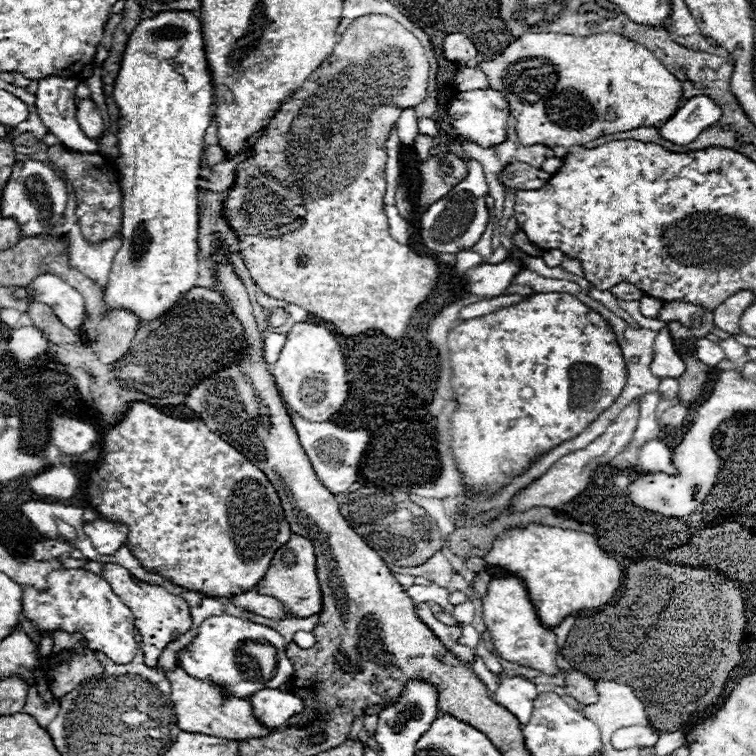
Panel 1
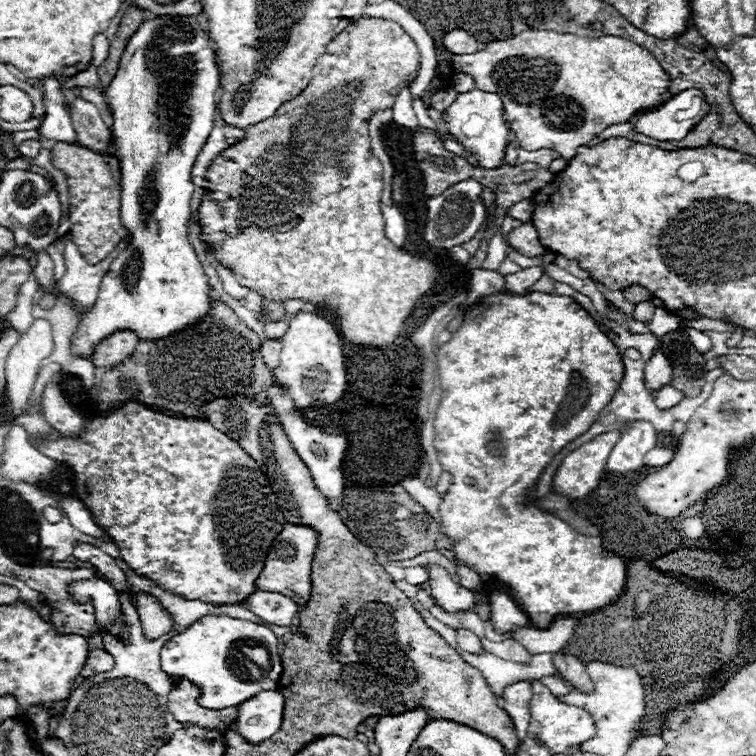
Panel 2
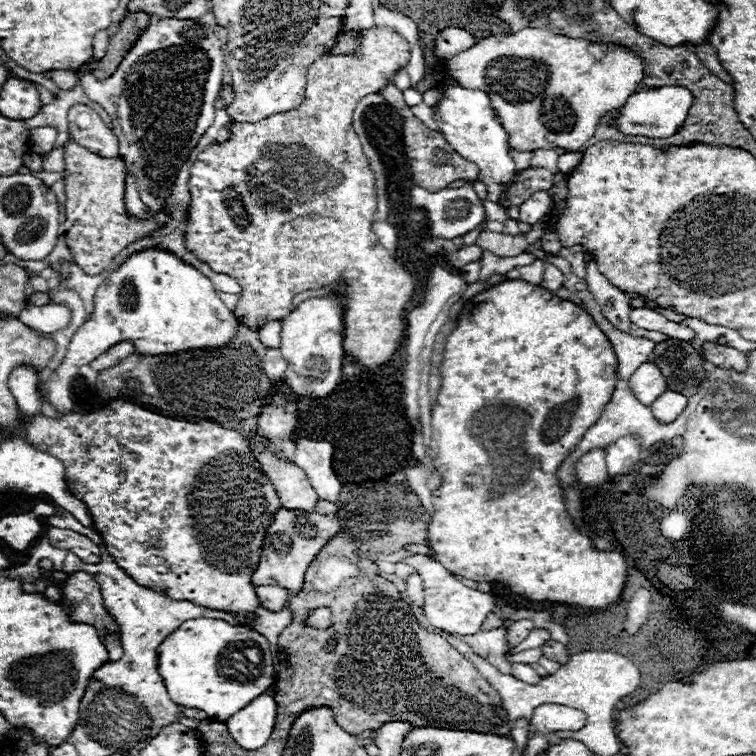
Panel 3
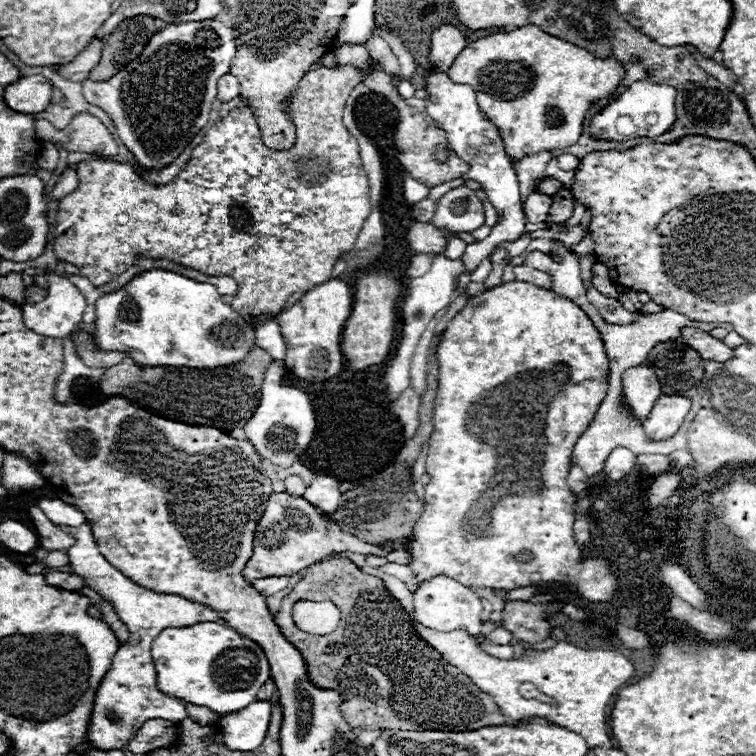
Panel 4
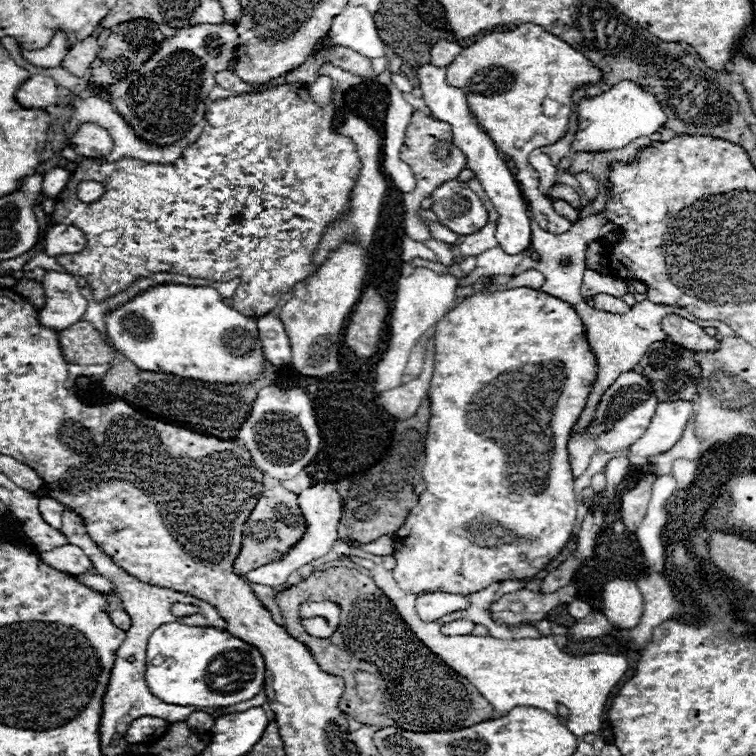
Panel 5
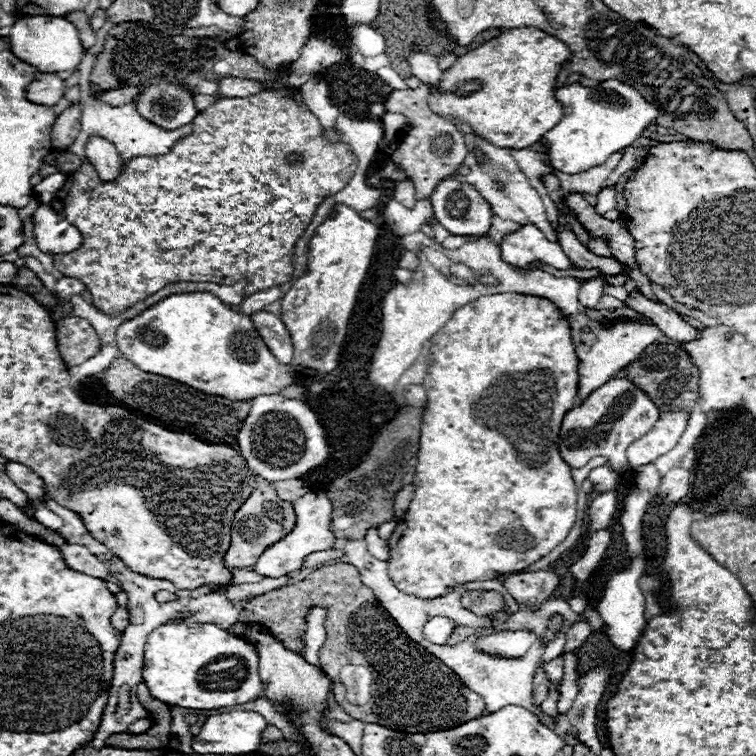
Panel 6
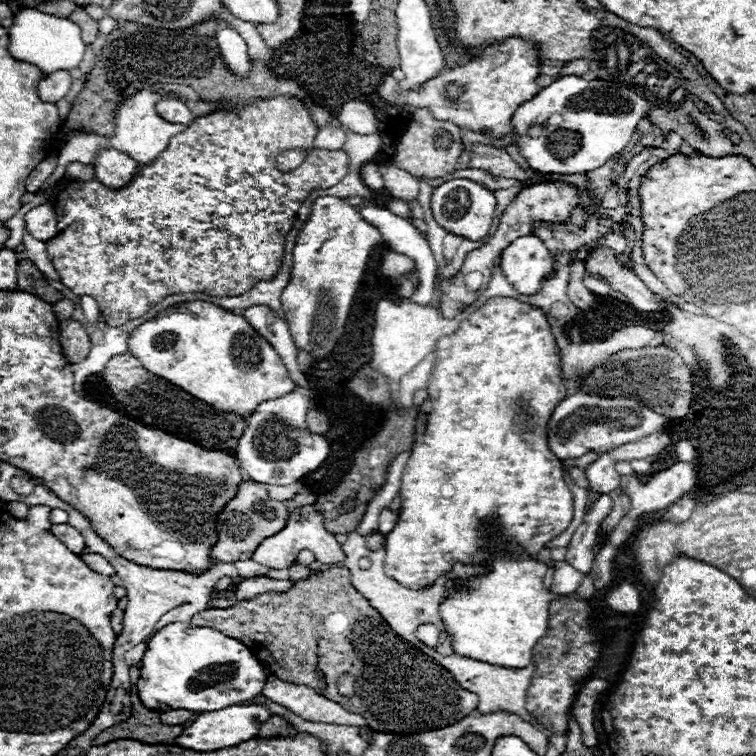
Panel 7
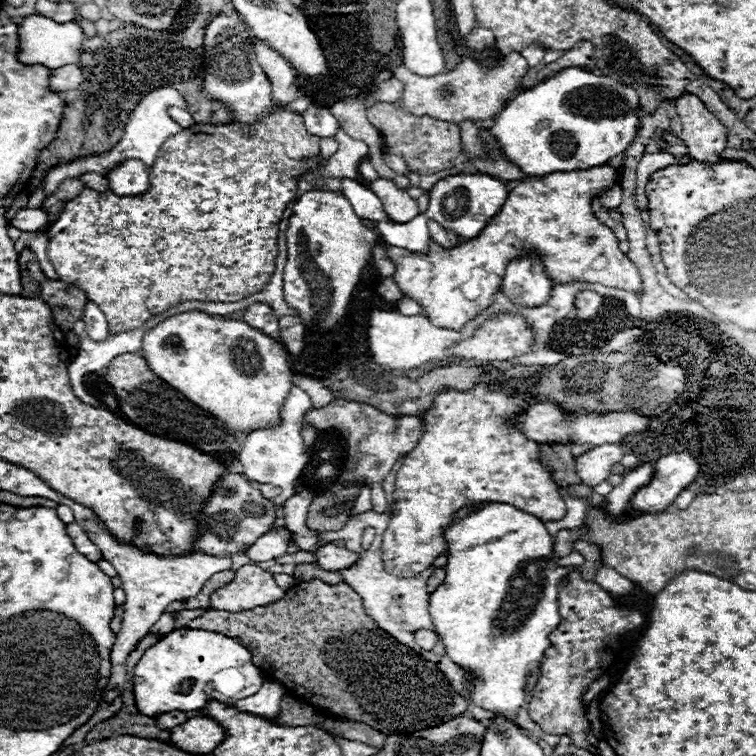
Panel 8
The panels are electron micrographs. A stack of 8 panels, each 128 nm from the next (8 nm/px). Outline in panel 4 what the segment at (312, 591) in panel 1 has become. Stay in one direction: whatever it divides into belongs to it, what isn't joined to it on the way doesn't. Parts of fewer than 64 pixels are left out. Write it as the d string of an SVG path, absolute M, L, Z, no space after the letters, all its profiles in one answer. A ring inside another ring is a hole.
M272 492L266 502L262 520L258 522L258 530L254 532L254 550L244 566L244 578L252 582L254 578L262 578L262 576L290 576L294 572L300 572L316 564L322 556L328 556L332 552L388 556L392 550L394 550L394 542L384 542L374 546L358 540L348 532L342 532L336 520L322 518L322 514L304 498L294 498L286 492Z

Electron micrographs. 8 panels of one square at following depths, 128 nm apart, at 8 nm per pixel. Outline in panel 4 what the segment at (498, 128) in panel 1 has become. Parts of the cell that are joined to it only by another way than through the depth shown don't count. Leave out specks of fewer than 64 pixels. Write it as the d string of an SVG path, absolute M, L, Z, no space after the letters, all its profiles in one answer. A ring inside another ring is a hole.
M432 72L426 78L426 92L428 92L428 98L426 98L428 116L438 124L438 128L446 130L450 148L470 164L470 170L458 180L452 180L452 182L446 182L446 184L440 184L440 186L432 188L428 192L428 196L412 208L412 214L420 222L430 222L432 216L434 216L432 212L436 210L436 198L442 198L442 194L446 194L450 188L456 188L456 186L464 184L466 178L472 178L472 180L480 182L482 190L486 192L486 198L492 202L492 206L498 212L498 224L492 228L488 238L484 238L482 242L474 242L474 244L466 246L466 252L464 252L462 258L466 262L466 272L470 272L470 270L476 268L476 264L480 260L488 258L490 250L498 242L514 242L514 240L518 240L526 234L526 216L524 216L524 206L522 206L522 200L520 200L518 178L516 178L516 170L512 168L512 160L504 152L504 142L502 142L496 126L478 108L476 92L474 92L472 86L454 84L448 78L446 72Z

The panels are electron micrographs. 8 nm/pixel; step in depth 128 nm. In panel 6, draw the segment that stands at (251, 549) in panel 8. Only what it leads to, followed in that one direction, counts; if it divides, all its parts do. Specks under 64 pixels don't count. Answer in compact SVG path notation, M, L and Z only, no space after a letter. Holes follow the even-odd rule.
M308 492L302 498L298 498L294 502L294 512L296 512L296 526L294 530L274 542L274 546L270 546L266 552L260 554L258 562L256 562L256 572L260 572L262 576L272 576L272 578L280 578L286 576L294 570L302 568L302 560L312 554L312 552L322 552L322 550L330 550L334 548L334 534L330 530L330 522L332 522L332 504L326 498L324 492Z

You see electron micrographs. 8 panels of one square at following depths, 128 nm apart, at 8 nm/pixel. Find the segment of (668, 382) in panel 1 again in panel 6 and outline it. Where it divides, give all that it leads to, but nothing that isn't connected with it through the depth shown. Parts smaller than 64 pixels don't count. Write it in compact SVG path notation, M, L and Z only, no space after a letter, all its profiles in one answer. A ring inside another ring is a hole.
M662 412L656 426L648 434L638 438L638 442L632 442L628 446L626 456L630 464L634 468L650 464L658 456L670 452L680 440L686 422L688 422L688 412Z

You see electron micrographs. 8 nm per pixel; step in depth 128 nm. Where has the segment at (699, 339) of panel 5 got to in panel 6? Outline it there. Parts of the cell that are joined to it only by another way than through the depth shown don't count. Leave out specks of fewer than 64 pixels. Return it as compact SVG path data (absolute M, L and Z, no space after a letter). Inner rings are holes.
M642 292L628 294L624 304L630 306L632 310L636 310L638 314L654 320L654 324L662 330L662 334L666 334L668 338L672 338L676 342L688 342L688 340L698 336L698 330L692 328L686 320L682 320L678 316L678 312L670 310L668 306L664 306L660 302L648 300Z

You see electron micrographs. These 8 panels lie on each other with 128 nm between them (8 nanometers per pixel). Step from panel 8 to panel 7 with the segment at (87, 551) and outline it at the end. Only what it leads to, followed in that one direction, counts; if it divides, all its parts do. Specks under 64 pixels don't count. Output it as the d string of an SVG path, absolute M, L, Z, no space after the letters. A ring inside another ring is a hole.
M58 524L58 526L54 526L54 534L56 534L70 550L74 550L74 554L82 554L82 552L86 550L84 536L82 536L78 530L74 530L72 526L68 526L68 524Z

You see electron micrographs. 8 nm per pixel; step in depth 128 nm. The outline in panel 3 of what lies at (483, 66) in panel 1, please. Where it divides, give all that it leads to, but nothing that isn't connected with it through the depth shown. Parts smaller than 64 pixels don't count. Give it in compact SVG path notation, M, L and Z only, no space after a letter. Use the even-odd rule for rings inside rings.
M524 28L508 36L490 36L472 46L472 50L460 52L448 62L448 74L466 88L486 90L490 94L490 104L498 114L504 130L508 132L508 144L518 152L564 148L576 152L586 140L592 138L600 118L606 112L622 108L630 94L638 90L638 82L644 76L644 62L630 54L630 50L614 48L606 56L598 58L592 52L594 42L576 40L568 36L558 36L542 28Z

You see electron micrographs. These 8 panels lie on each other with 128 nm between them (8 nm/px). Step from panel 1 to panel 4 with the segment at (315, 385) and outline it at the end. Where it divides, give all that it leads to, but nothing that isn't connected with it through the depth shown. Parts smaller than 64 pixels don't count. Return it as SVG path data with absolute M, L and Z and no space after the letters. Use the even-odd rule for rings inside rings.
M346 276L330 278L314 288L310 288L300 302L290 308L284 308L276 318L282 326L282 336L286 338L286 366L298 376L300 380L308 382L324 382L338 374L342 368L342 328L352 312L354 294L348 286Z

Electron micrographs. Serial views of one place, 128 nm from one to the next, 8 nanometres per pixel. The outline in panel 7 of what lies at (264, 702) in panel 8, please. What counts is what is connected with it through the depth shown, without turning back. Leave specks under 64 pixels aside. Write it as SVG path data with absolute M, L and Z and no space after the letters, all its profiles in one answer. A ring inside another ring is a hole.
M234 704L234 706L226 706L222 710L214 710L214 712L202 712L196 722L192 722L188 728L184 728L178 738L176 744L182 748L190 748L196 752L210 752L210 750L220 750L220 748L228 748L228 746L236 746L244 740L250 740L258 734L260 724L268 720L270 710L262 704Z

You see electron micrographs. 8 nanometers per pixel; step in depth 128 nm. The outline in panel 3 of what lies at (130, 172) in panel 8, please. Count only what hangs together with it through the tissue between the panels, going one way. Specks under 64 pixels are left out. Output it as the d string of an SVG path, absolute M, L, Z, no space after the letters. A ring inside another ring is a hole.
M76 104L68 112L68 120L70 120L68 126L70 140L78 142L80 146L84 146L86 150L98 156L106 156L106 158L118 156L116 136L112 134L110 128L106 128L106 124L92 108Z

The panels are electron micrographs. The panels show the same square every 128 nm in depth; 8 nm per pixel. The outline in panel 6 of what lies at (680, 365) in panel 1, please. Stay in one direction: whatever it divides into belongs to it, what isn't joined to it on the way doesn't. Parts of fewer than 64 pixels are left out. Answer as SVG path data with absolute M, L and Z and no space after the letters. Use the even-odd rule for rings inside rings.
M614 378L594 390L594 394L590 394L582 404L566 412L560 426L558 450L562 452L562 458L570 468L582 468L590 458L604 456L608 458L612 470L628 472L632 470L632 466L626 460L626 448L646 432L650 432L658 418L660 410L650 398L646 398L642 390L638 390L626 378Z

